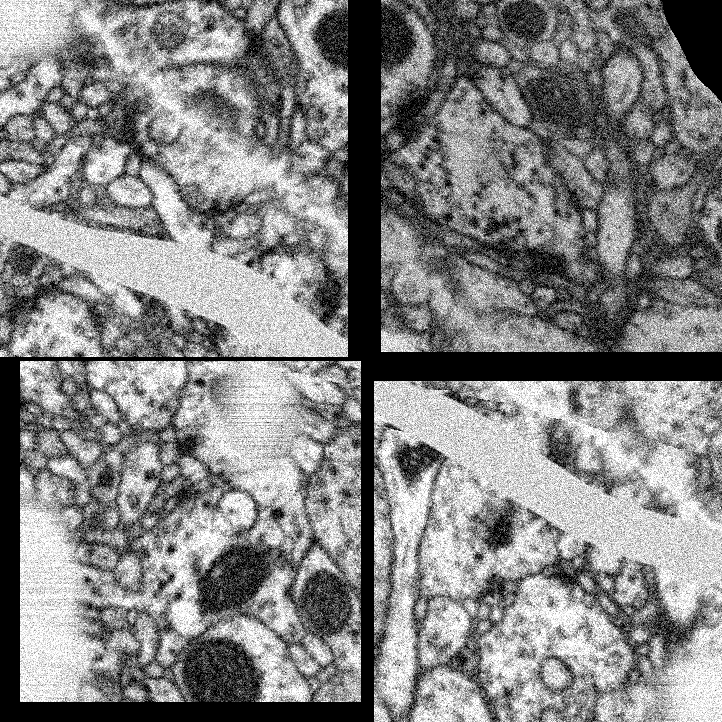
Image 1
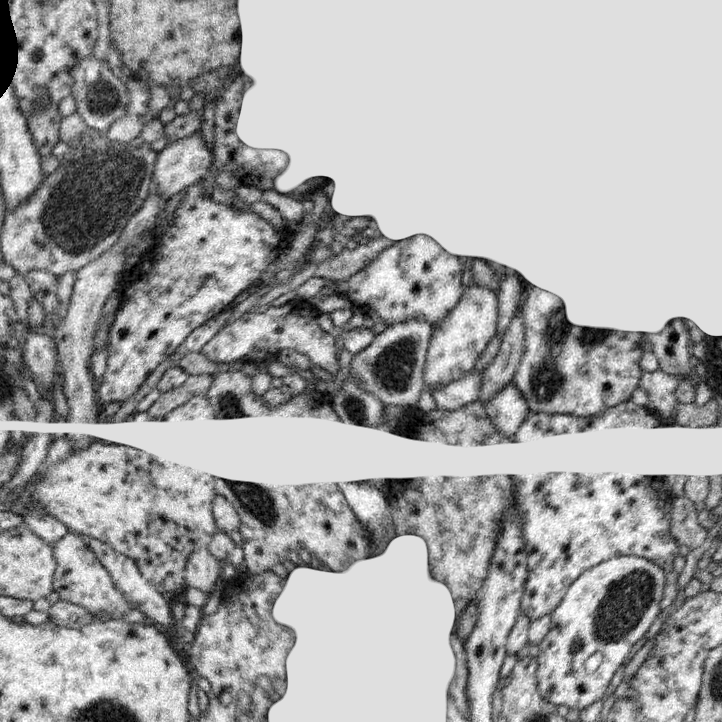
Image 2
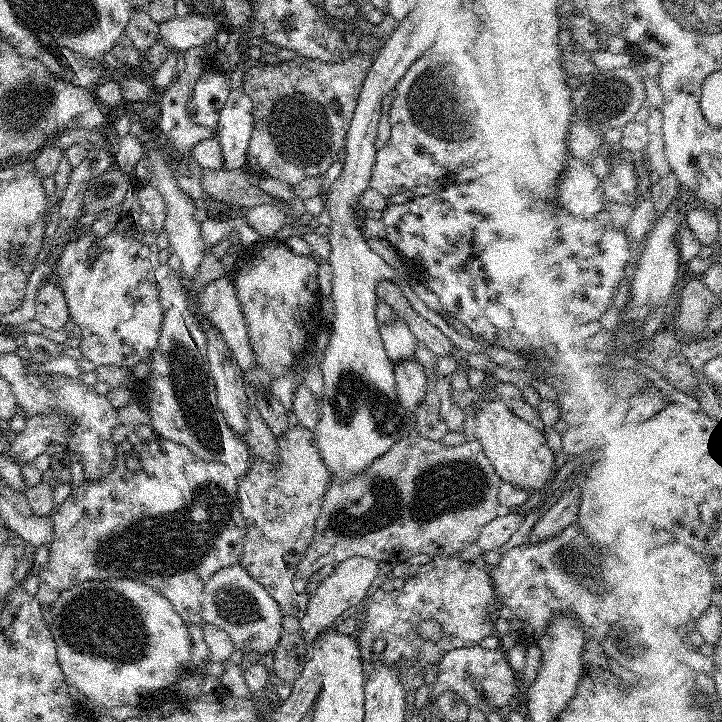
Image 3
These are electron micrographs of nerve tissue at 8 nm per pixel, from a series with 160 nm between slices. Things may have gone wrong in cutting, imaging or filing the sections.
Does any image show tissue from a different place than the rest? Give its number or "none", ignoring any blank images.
none

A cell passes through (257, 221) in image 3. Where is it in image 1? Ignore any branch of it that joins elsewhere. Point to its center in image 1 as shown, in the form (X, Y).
(230, 225)

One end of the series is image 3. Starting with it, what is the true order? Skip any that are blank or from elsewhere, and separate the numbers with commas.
3, 1, 2

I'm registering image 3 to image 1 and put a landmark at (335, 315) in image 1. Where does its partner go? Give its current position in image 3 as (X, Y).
(339, 327)

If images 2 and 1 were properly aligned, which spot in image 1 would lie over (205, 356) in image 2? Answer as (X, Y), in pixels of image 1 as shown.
(509, 286)

